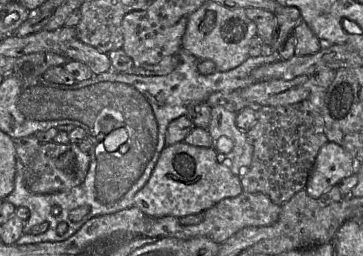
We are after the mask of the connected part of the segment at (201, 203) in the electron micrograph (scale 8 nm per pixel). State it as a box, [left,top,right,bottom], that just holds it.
[134,142,243,217]

